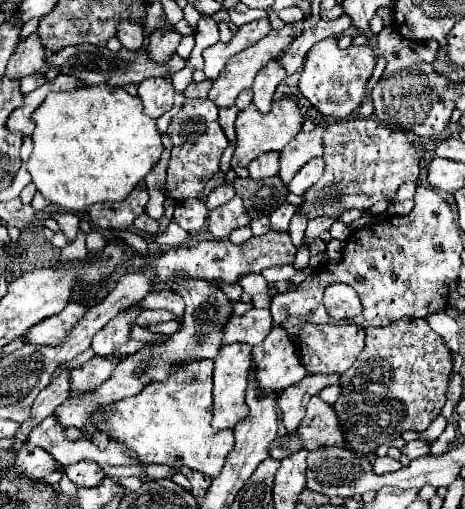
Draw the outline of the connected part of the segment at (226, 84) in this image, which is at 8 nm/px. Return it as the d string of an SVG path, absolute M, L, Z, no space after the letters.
M285 24L281 30L273 30L269 36L265 36L263 40L259 40L253 48L247 48L247 50L239 52L237 56L229 58L229 64L225 64L225 68L223 68L221 74L219 74L219 78L213 82L213 88L211 88L211 92L209 92L209 100L215 102L219 108L231 108L231 106L235 106L237 94L239 94L241 90L245 90L245 88L251 88L251 84L253 84L253 80L255 80L259 68L265 66L273 56L279 56L279 52L281 52L287 44L291 44L293 38L295 38L293 24Z

